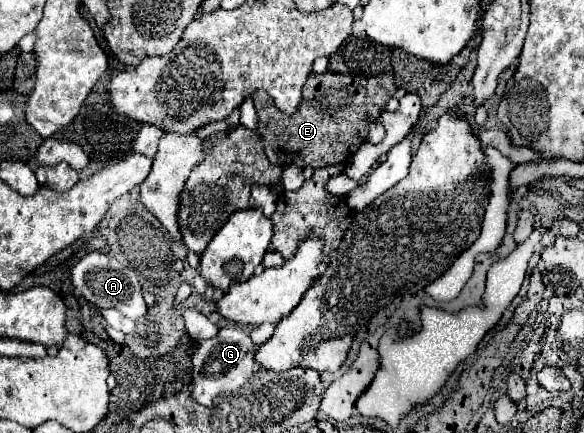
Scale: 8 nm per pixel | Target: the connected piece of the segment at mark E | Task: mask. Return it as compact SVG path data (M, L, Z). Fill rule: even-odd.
M329 70L323 74L311 72L303 86L303 100L293 116L281 114L265 90L253 92L251 98L259 114L257 132L263 136L269 162L279 166L297 164L299 168L321 168L351 158L367 140L369 126L379 118L395 90L397 86L391 72L375 76L345 76Z

